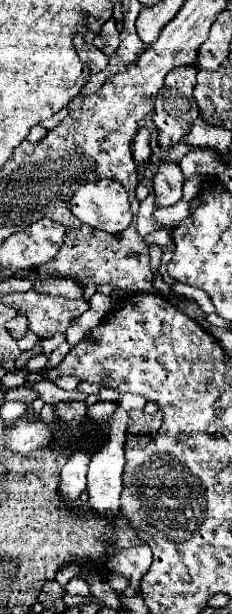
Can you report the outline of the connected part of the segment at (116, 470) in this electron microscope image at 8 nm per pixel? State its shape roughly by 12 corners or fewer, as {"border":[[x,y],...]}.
{"border":[[127,411],[109,423],[109,441],[87,473],[89,507],[119,513]]}

